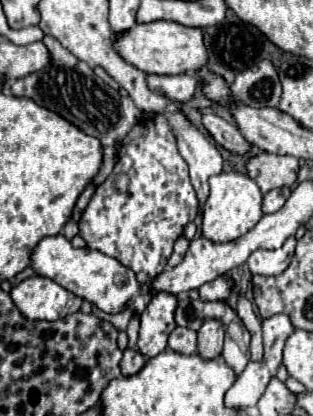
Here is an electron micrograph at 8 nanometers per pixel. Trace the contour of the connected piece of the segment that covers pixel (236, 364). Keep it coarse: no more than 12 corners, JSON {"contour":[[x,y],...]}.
{"contour":[[249,331],[225,335],[223,361],[239,375],[249,363]]}

